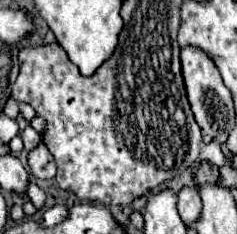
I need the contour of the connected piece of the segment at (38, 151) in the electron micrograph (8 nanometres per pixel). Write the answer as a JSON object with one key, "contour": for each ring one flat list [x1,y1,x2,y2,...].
{"contour":[[40,143,36,149,28,153,28,165,32,175,38,179,52,179,56,175,56,163,44,143]]}

